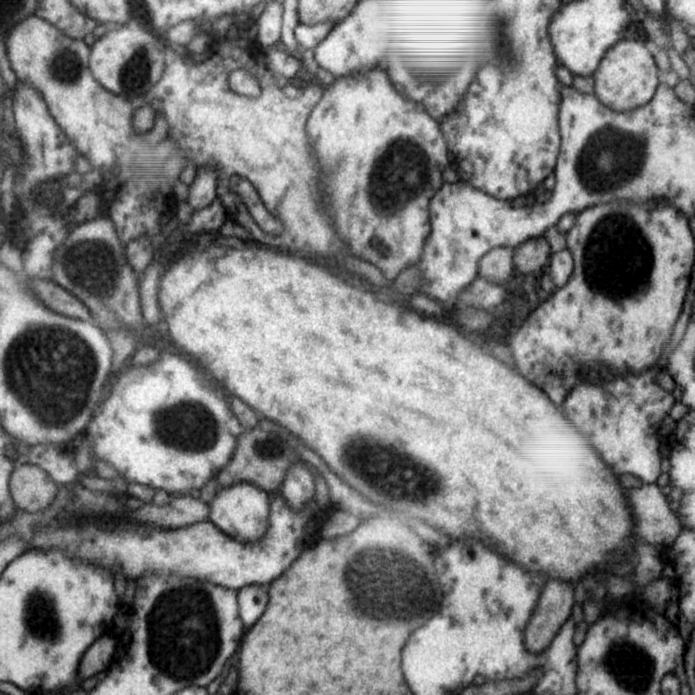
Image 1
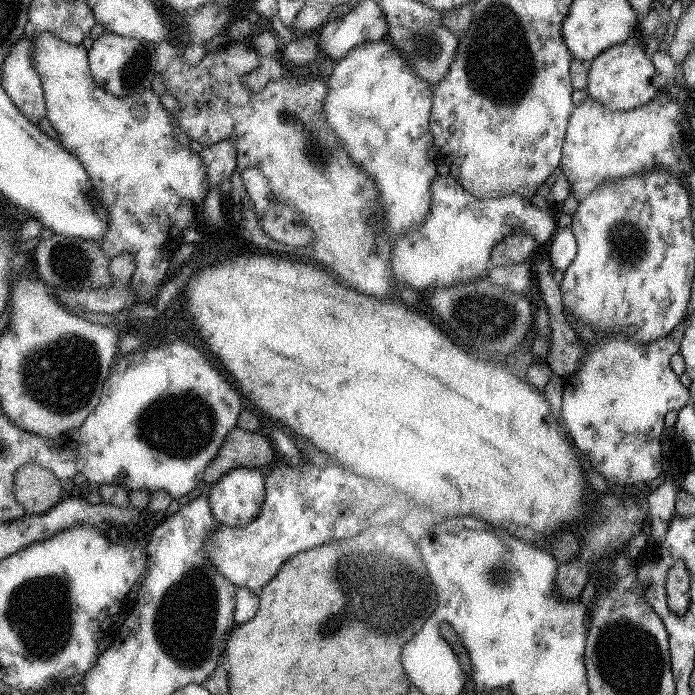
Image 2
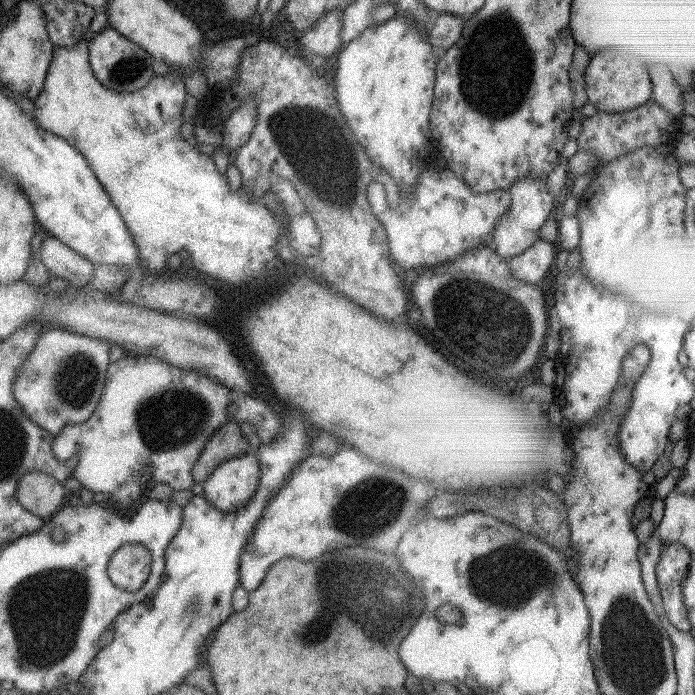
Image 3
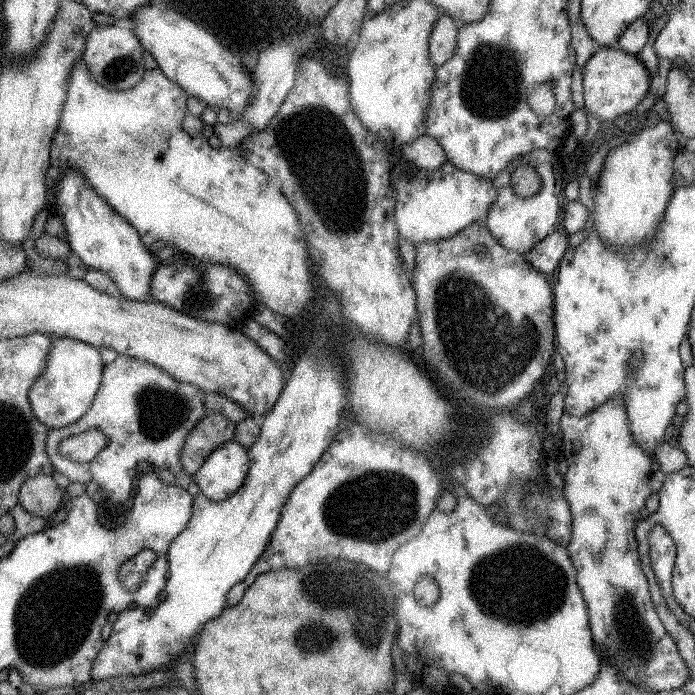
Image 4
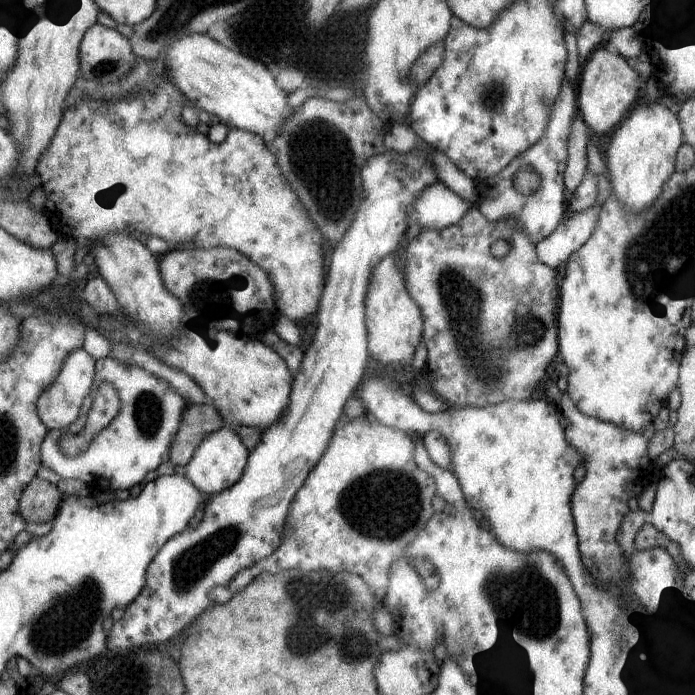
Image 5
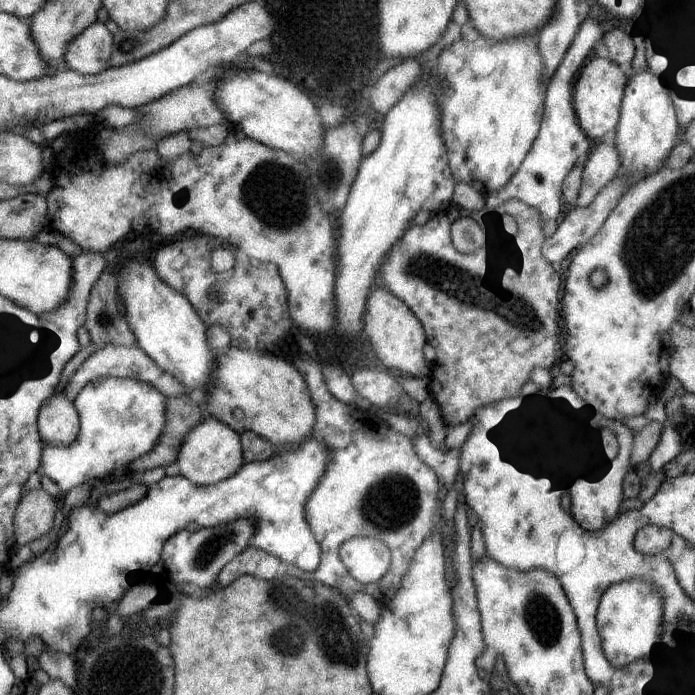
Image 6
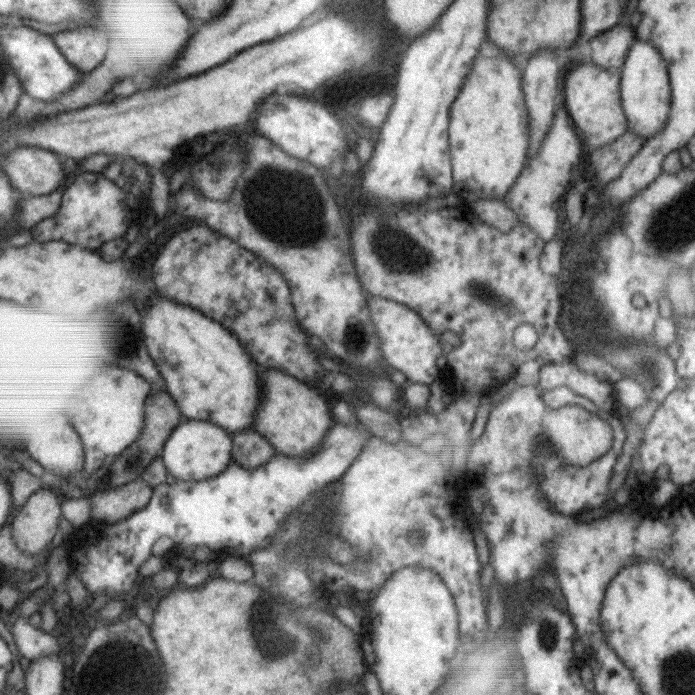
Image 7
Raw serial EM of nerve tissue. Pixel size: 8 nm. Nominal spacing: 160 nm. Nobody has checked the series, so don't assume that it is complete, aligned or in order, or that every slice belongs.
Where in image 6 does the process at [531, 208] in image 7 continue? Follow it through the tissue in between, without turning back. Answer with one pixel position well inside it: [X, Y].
[561, 144]

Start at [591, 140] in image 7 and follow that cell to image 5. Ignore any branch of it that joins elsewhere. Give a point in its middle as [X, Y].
[607, 88]

